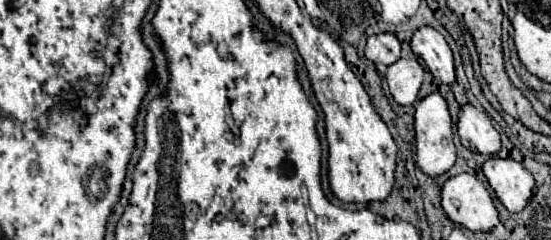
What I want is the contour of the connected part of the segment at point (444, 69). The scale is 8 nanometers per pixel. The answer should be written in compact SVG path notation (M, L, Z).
M423 27L413 33L411 49L415 55L419 55L433 77L445 85L453 85L455 79L455 59L453 53L441 33L437 33L433 27Z

